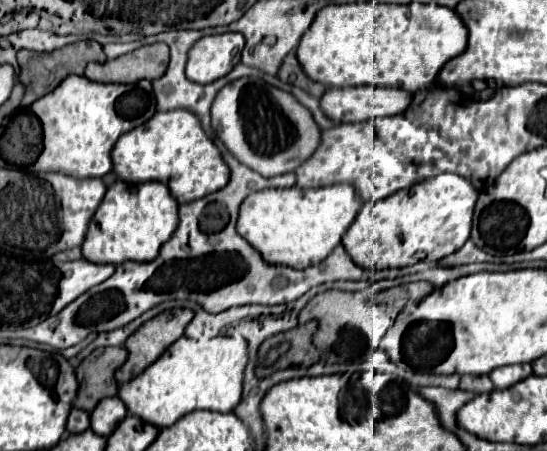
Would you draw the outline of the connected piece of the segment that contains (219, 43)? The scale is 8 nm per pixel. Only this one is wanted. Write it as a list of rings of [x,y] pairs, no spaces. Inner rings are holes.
[[[241,33],[201,37],[189,51],[185,73],[195,83],[213,83],[241,61],[243,47],[245,37]]]

